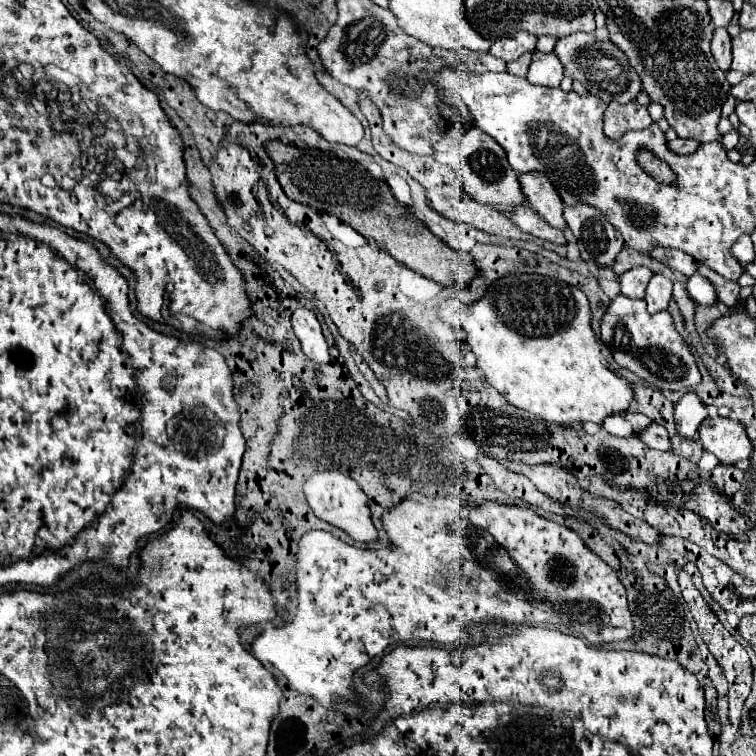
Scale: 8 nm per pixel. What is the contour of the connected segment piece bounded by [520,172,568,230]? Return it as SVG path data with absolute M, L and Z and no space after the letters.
M528 172L520 174L520 186L522 192L528 200L528 204L534 208L534 212L546 220L552 228L566 230L568 226L564 224L562 218L562 198L558 196L554 184L540 172Z

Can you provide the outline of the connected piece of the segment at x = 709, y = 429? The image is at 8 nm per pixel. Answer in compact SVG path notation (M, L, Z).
M706 418L698 428L698 440L722 464L736 464L750 458L752 444L740 422L730 418Z

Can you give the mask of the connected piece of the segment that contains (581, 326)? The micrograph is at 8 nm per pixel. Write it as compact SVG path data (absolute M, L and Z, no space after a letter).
M508 274L494 280L486 294L472 302L462 304L448 298L440 304L440 320L466 334L466 344L476 356L476 368L484 372L486 382L496 388L506 400L522 410L528 410L544 420L556 424L570 422L596 422L616 412L626 412L634 394L626 378L608 370L600 352L600 344L590 328L588 298L576 286L540 274Z

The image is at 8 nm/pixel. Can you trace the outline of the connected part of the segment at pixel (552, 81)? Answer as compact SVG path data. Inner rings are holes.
M542 52L532 54L532 62L528 70L530 84L558 88L562 78L564 78L564 68L556 54L542 54Z

